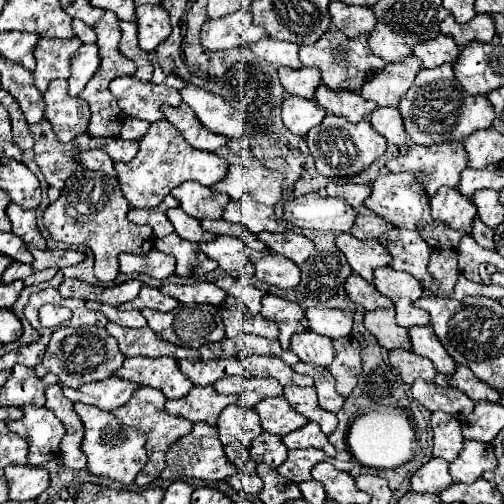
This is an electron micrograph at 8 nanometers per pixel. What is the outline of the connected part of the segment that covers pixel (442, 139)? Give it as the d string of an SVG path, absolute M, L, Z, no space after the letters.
M451 63L439 65L433 69L421 69L411 89L401 97L399 111L405 123L407 137L417 145L435 145L435 143L453 143L461 137L471 135L473 131L491 127L495 113L483 95L469 95L453 75Z

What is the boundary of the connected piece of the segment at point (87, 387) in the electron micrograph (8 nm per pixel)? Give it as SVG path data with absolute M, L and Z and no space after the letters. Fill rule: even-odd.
M111 377L105 381L97 381L97 383L85 383L79 389L63 387L63 395L73 403L81 401L87 405L95 405L103 411L113 411L113 409L125 405L131 399L135 389L137 389L135 383Z

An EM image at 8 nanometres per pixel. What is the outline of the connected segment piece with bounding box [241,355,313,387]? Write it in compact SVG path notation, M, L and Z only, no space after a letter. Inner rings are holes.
M263 355L263 357L241 357L241 363L243 363L243 367L251 373L251 375L255 375L255 377L273 377L273 379L277 379L283 387L285 385L289 385L289 383L293 383L293 385L301 385L301 387L309 387L309 385L313 385L313 379L311 377L307 377L307 375L299 375L299 373L295 373L289 365L285 365L279 357L267 357L267 355Z

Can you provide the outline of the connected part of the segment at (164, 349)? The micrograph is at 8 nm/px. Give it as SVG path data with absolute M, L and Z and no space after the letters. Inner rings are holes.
M109 323L107 333L113 335L119 341L119 349L127 357L143 355L143 357L173 357L173 359L185 359L185 349L171 345L163 339L159 339L153 329L127 329L117 323Z

